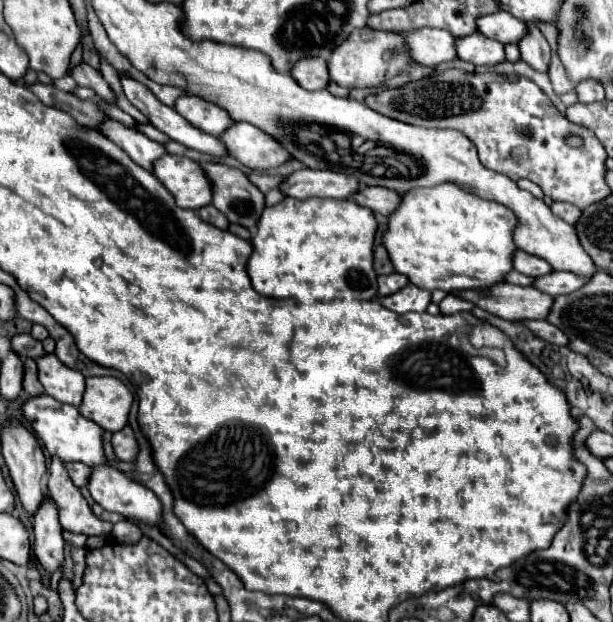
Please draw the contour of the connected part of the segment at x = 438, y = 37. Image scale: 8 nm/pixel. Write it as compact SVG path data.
M412 29L412 31L402 31L410 55L416 63L426 65L426 67L436 67L440 63L448 63L458 59L454 51L456 37L450 35L448 31L442 29Z

